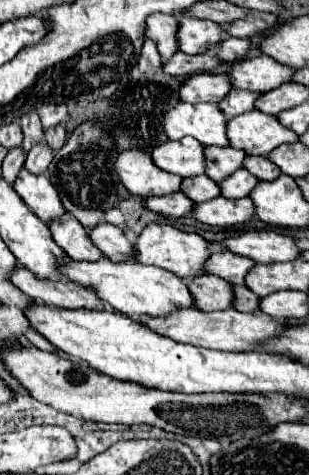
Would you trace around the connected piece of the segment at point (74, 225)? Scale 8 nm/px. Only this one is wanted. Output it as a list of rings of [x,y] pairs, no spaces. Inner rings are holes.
[[[70,213],[56,217],[54,221],[46,223],[50,229],[52,239],[64,253],[68,253],[76,261],[98,261],[102,253],[92,245],[86,229],[74,219]]]

